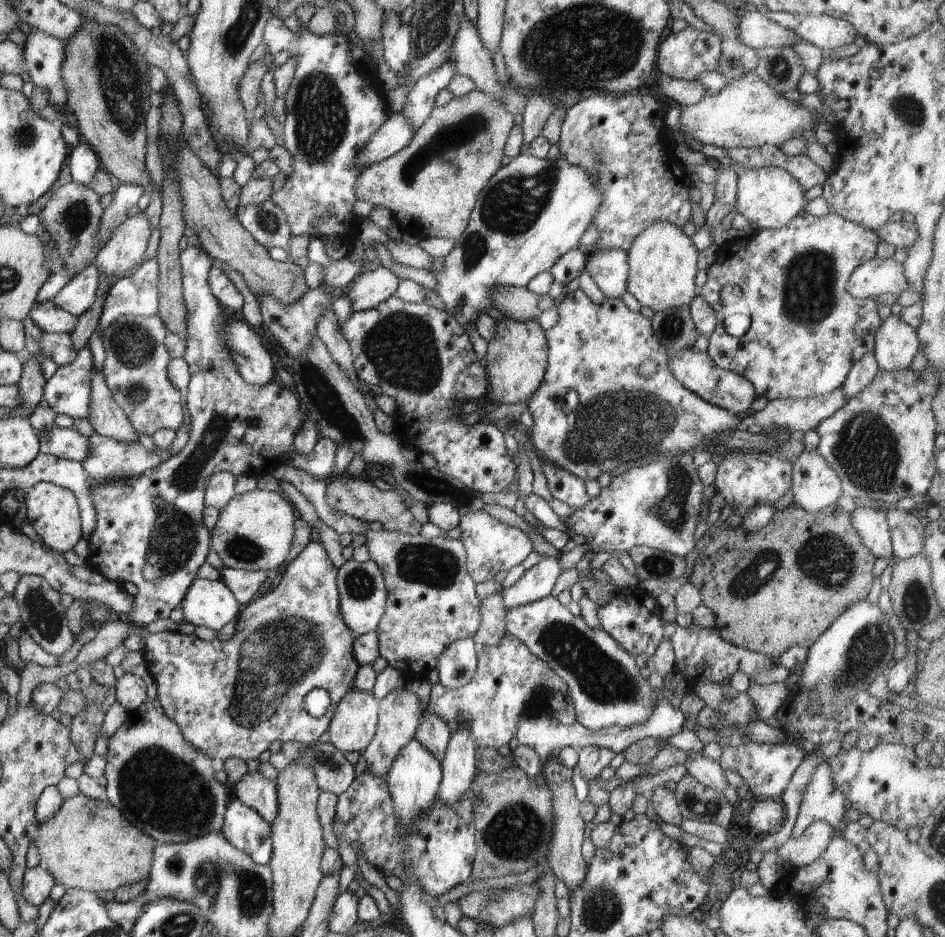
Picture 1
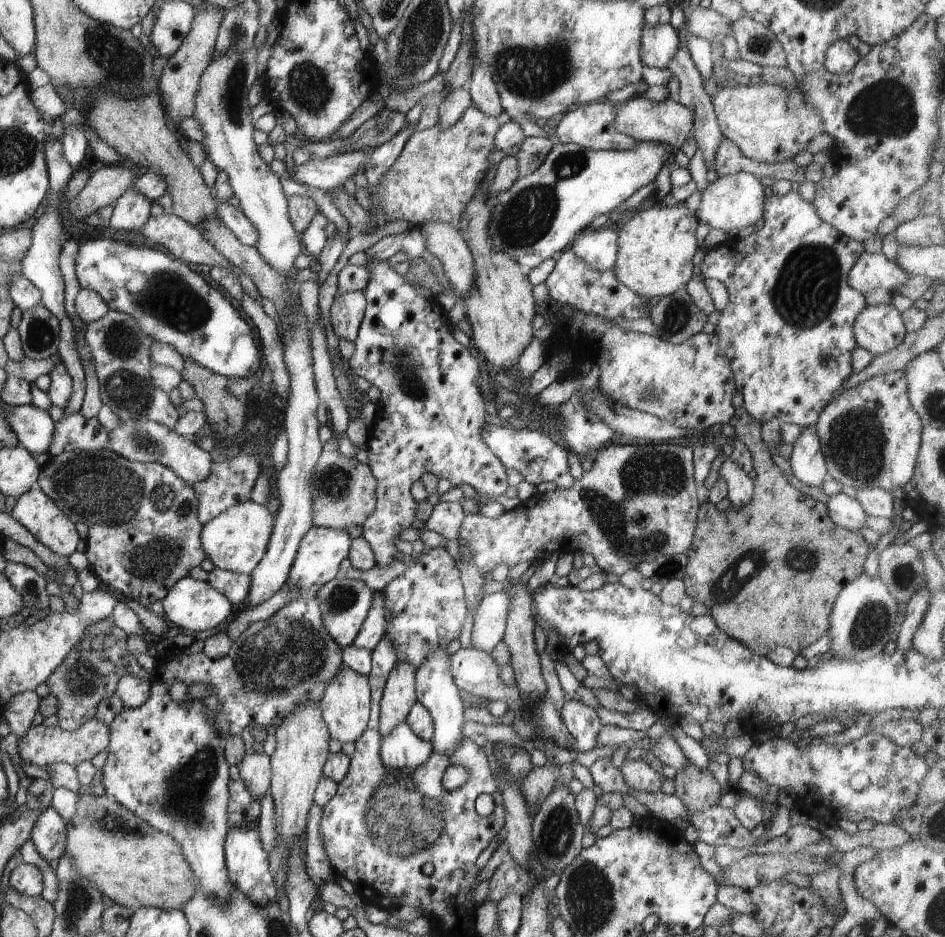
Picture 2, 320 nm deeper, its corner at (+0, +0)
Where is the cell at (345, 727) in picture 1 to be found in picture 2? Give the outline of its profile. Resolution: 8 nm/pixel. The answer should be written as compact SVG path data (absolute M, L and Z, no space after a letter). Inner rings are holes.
M344 665L326 685L319 705L331 738L342 744L355 743L367 729L371 711L371 686L367 675L358 674Z

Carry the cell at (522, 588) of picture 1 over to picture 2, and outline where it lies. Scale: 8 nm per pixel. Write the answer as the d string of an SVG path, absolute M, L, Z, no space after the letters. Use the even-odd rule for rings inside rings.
M504 591L494 592L480 601L471 634L471 643L475 649L491 653L503 640L508 609L509 596Z

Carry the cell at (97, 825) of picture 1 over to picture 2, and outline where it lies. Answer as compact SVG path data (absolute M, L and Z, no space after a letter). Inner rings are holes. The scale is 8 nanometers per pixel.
M84 793L77 800L76 814L67 822L65 850L73 856L73 863L80 874L91 880L104 896L134 911L140 907L180 911L182 906L196 894L197 877L176 840L168 833L152 828L147 821L136 816L136 813L130 812L124 805L105 795Z

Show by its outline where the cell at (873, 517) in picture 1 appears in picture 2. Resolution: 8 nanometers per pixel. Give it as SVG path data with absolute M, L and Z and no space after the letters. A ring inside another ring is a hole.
M837 493L829 496L826 502L828 516L835 525L850 530L860 530L866 526L867 514L862 505L845 493Z

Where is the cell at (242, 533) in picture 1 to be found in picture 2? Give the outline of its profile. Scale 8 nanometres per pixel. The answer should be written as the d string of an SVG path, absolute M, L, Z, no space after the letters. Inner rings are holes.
M252 500L232 505L216 518L203 524L201 530L203 551L218 569L250 574L266 552L274 521L266 505L254 503Z

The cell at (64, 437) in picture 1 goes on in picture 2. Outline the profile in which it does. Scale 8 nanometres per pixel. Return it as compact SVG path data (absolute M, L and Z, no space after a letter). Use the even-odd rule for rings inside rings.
M7 406L7 423L19 439L19 446L33 454L47 452L53 439L55 421L37 406Z

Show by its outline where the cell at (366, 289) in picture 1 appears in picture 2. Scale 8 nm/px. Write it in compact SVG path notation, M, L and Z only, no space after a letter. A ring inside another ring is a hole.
M362 291L336 294L330 310L330 322L338 338L354 342L367 302Z

